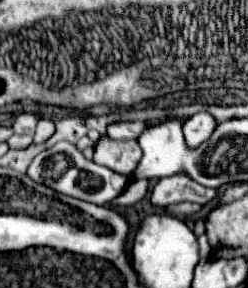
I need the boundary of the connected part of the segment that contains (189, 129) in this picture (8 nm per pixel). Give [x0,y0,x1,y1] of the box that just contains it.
[182,112,216,148]

